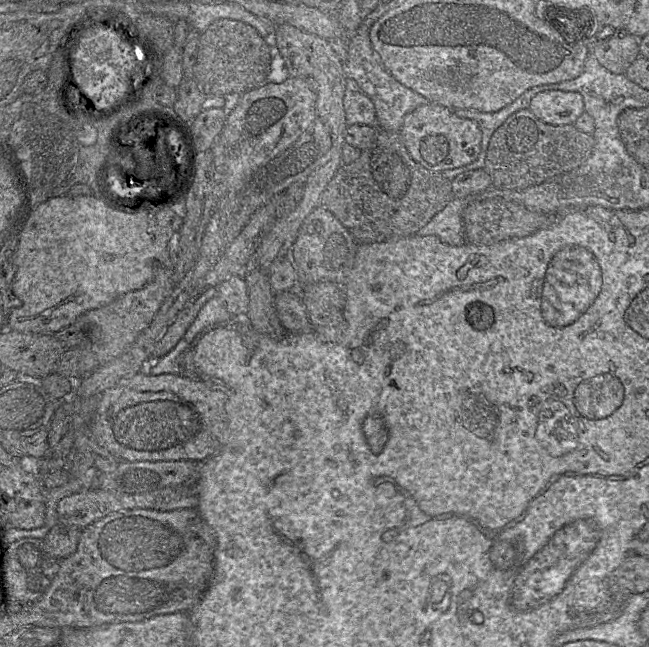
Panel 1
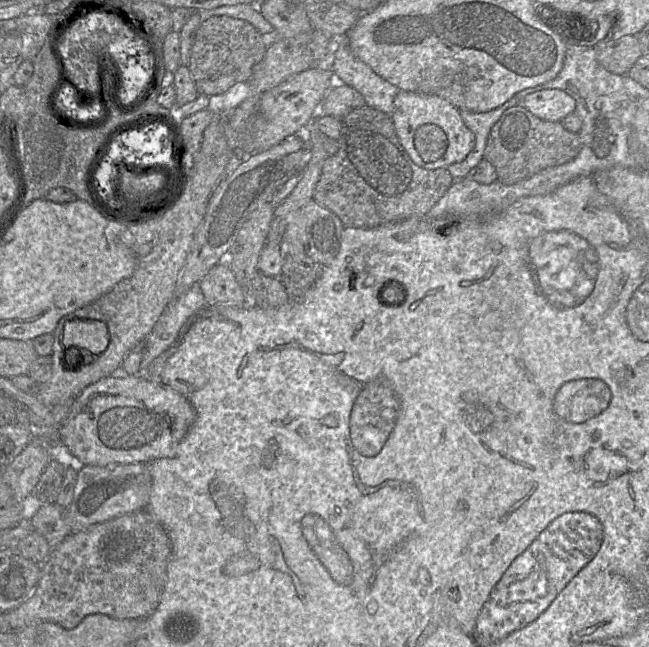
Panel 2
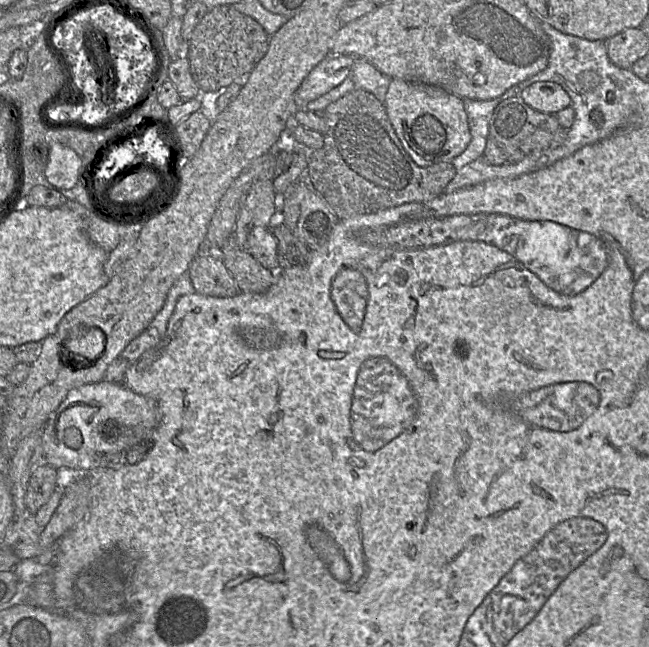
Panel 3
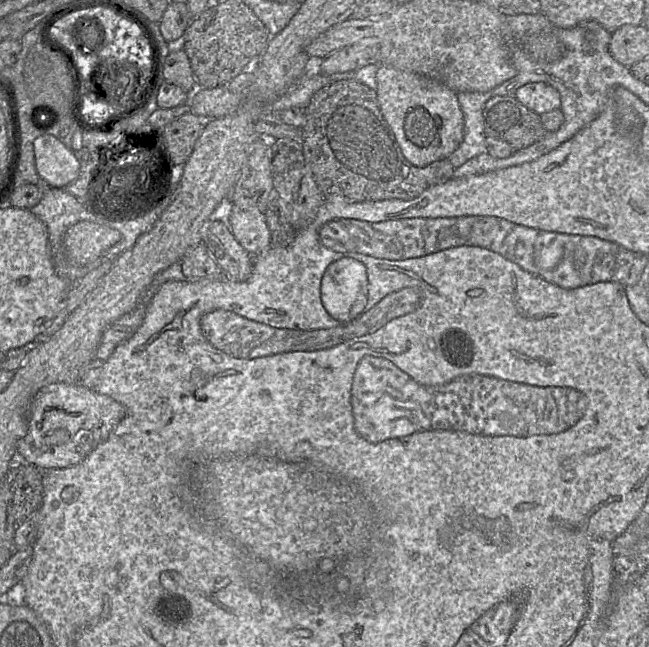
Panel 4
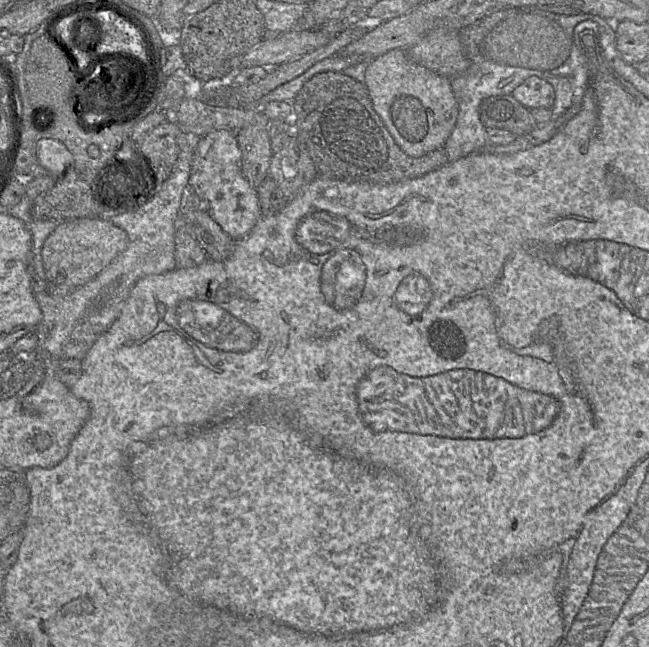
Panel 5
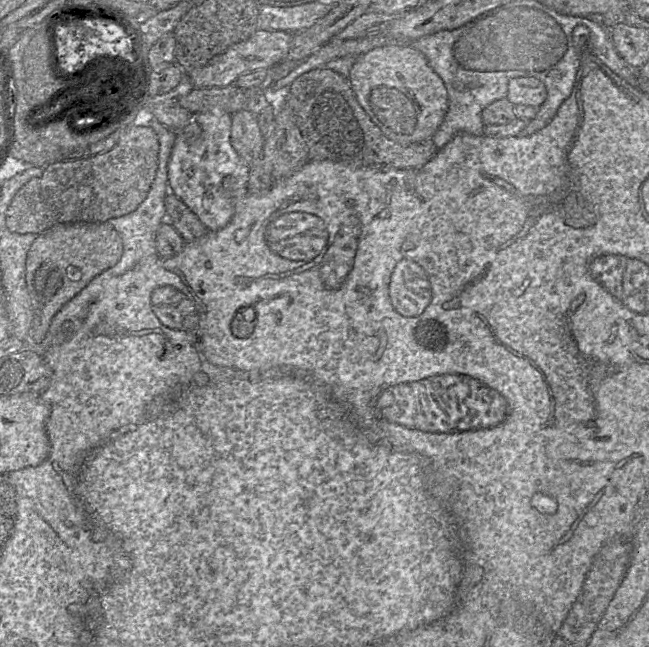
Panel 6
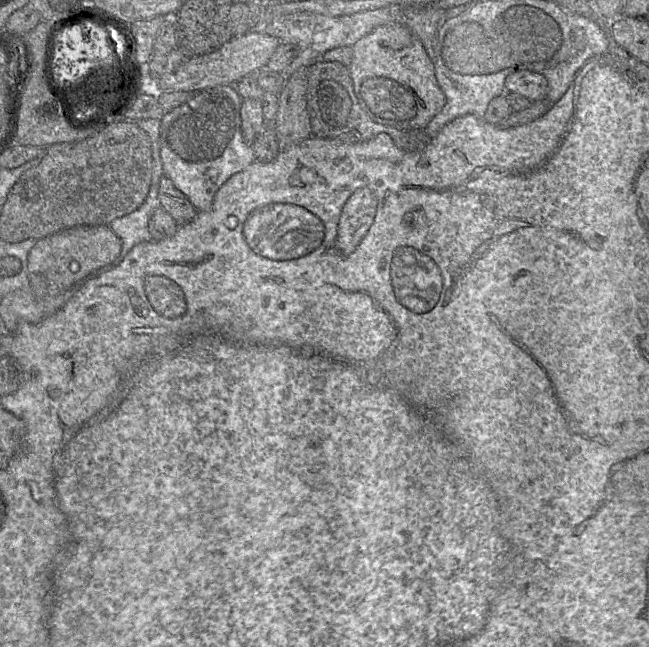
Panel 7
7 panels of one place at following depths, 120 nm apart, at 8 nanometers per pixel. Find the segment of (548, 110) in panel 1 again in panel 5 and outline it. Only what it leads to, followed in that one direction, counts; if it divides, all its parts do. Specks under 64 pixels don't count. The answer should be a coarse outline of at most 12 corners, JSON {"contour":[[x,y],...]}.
{"contour":[[526,79],[511,95],[528,109],[551,109],[552,85]]}

